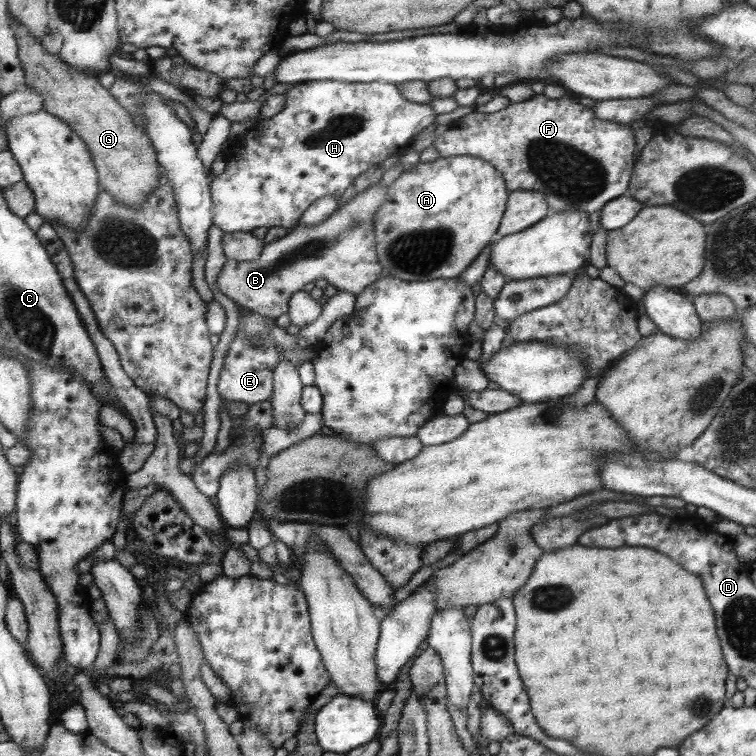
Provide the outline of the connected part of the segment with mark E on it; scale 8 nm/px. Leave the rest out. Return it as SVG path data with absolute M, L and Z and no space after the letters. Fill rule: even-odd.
M247 312L237 318L238 326L233 339L228 344L228 350L223 360L217 381L217 392L220 400L241 402L246 405L269 400L273 394L273 376L275 367L278 366L281 355L273 347L273 340L267 336L269 327L275 319L259 316L258 313ZM253 336L259 336L264 341L264 346L255 347L250 343Z

